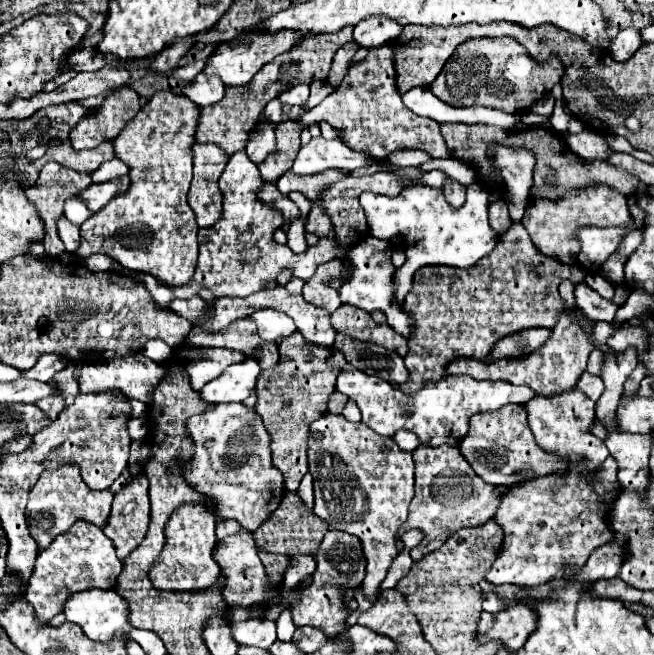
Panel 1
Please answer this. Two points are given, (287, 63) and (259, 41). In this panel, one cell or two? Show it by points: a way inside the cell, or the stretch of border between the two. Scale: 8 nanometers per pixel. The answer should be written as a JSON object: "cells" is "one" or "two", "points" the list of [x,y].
{"cells":"two","points":[[249,84],[262,66],[268,65],[268,62],[275,61],[277,57],[280,57],[280,54],[292,51],[292,48],[303,40],[303,37]]}

